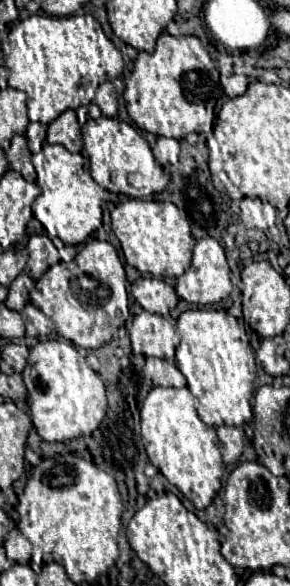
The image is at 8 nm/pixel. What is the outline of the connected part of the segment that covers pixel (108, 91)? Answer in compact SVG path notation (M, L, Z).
M110 81L102 83L98 89L96 89L96 97L94 97L94 103L100 107L100 111L108 117L116 117L116 109L118 109L118 101L116 101L116 91L114 91L114 85Z

